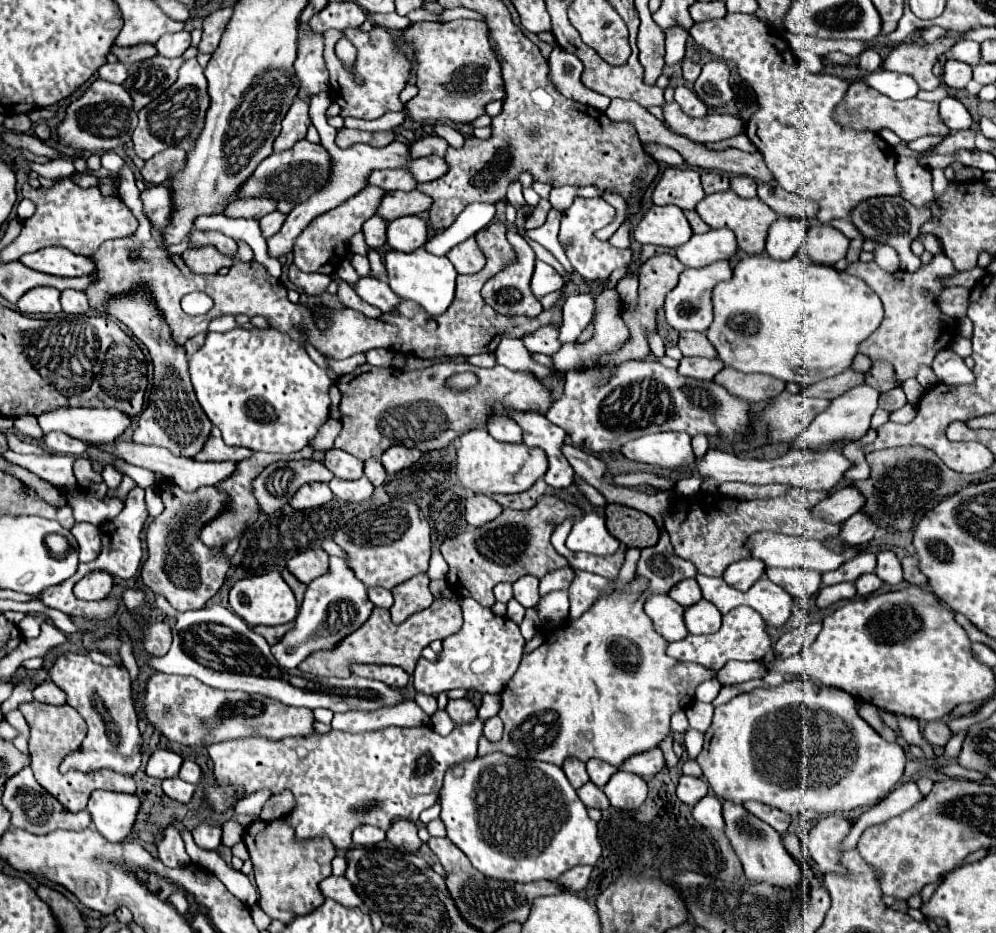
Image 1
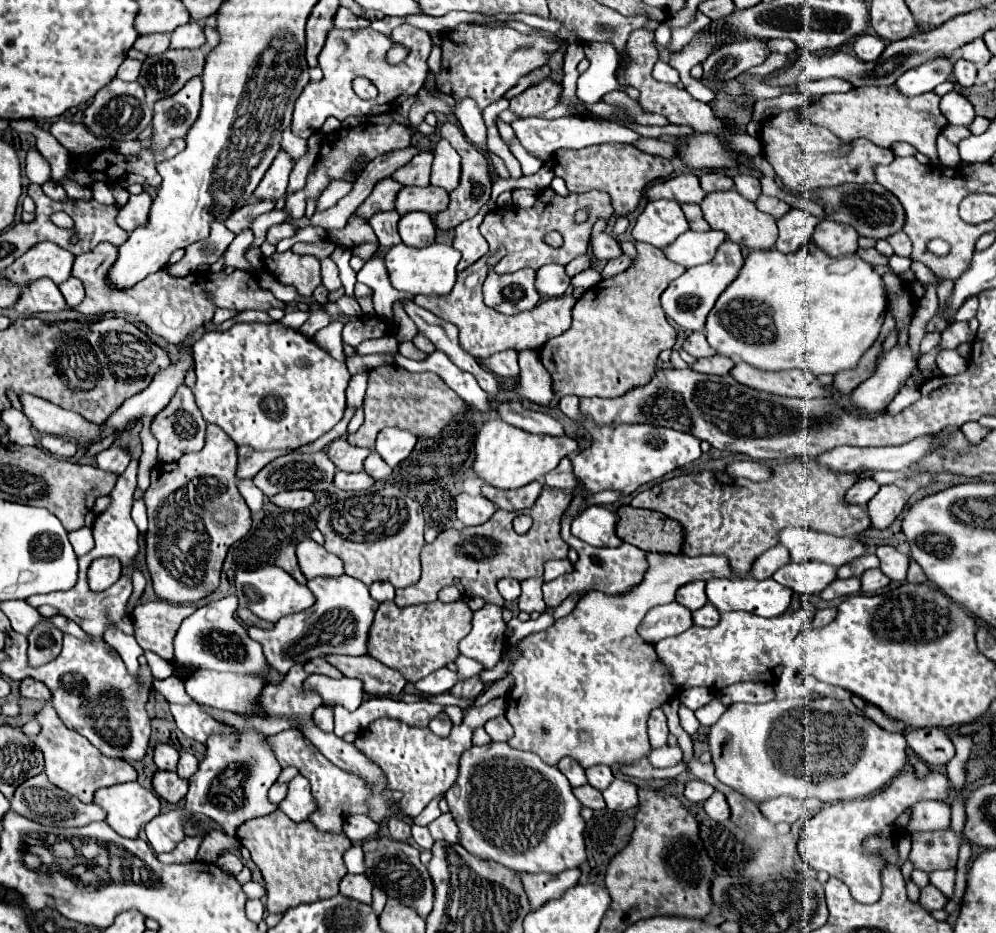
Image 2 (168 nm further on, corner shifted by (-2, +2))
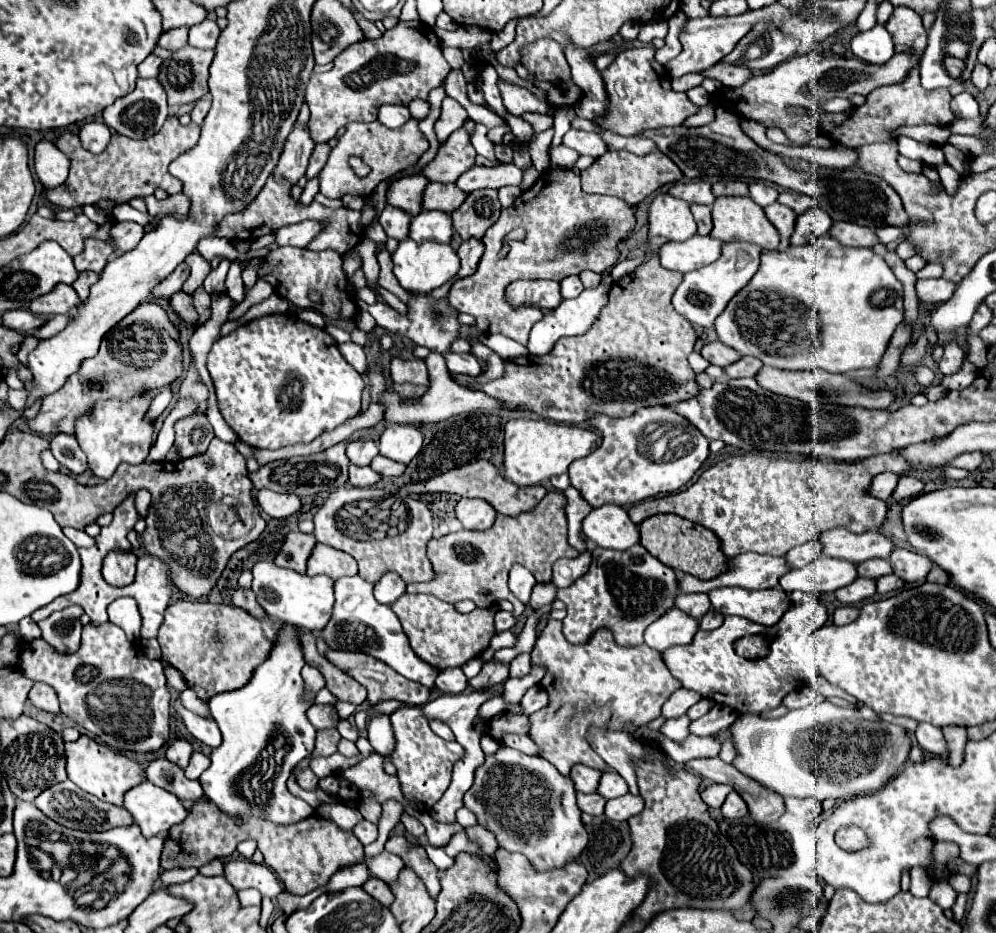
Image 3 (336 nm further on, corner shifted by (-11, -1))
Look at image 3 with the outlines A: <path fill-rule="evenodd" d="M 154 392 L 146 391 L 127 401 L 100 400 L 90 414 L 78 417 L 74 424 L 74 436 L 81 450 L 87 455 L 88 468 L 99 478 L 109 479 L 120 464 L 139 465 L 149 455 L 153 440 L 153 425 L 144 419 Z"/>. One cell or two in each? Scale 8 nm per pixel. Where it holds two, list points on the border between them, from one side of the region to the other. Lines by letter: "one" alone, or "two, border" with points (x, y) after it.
A: one

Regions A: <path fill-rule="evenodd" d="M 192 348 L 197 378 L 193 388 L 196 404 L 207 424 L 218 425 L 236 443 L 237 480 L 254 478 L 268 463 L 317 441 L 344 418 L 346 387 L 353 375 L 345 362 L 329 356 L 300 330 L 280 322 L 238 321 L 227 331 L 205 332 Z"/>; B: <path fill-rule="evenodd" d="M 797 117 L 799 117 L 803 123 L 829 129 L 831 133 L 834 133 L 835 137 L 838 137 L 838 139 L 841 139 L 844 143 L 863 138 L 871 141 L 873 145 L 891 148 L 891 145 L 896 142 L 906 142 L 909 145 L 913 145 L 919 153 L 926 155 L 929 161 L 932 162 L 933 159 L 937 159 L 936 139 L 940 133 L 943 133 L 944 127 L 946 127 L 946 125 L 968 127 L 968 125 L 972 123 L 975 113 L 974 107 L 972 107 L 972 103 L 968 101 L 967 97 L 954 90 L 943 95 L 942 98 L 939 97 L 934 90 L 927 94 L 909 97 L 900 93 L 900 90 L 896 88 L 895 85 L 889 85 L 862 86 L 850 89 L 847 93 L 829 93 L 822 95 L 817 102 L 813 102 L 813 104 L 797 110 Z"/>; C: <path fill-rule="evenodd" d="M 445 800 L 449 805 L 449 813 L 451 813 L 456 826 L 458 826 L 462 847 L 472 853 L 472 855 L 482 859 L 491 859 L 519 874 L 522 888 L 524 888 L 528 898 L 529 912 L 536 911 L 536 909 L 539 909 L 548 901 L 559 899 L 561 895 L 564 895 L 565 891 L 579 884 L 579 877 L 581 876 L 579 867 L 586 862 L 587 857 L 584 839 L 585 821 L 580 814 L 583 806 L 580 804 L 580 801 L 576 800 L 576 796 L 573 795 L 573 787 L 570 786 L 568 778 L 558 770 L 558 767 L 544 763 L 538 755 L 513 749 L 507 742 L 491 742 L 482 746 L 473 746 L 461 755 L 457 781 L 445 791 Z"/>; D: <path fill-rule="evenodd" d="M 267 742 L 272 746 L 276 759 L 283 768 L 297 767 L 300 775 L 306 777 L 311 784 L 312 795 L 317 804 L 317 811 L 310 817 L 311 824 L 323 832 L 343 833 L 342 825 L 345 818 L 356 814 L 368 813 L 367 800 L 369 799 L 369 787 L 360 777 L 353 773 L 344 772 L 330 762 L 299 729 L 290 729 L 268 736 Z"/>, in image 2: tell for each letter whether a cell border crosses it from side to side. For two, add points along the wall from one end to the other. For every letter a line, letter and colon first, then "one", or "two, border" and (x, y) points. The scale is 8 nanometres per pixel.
A: two, border (237, 446), (239, 444), (246, 444), (256, 450), (280, 448), (289, 448), (291, 450)
B: two, border (941, 98), (938, 107), (949, 124)
C: two, border (578, 868), (566, 868), (557, 873), (532, 873), (525, 871), (518, 873)
D: one

